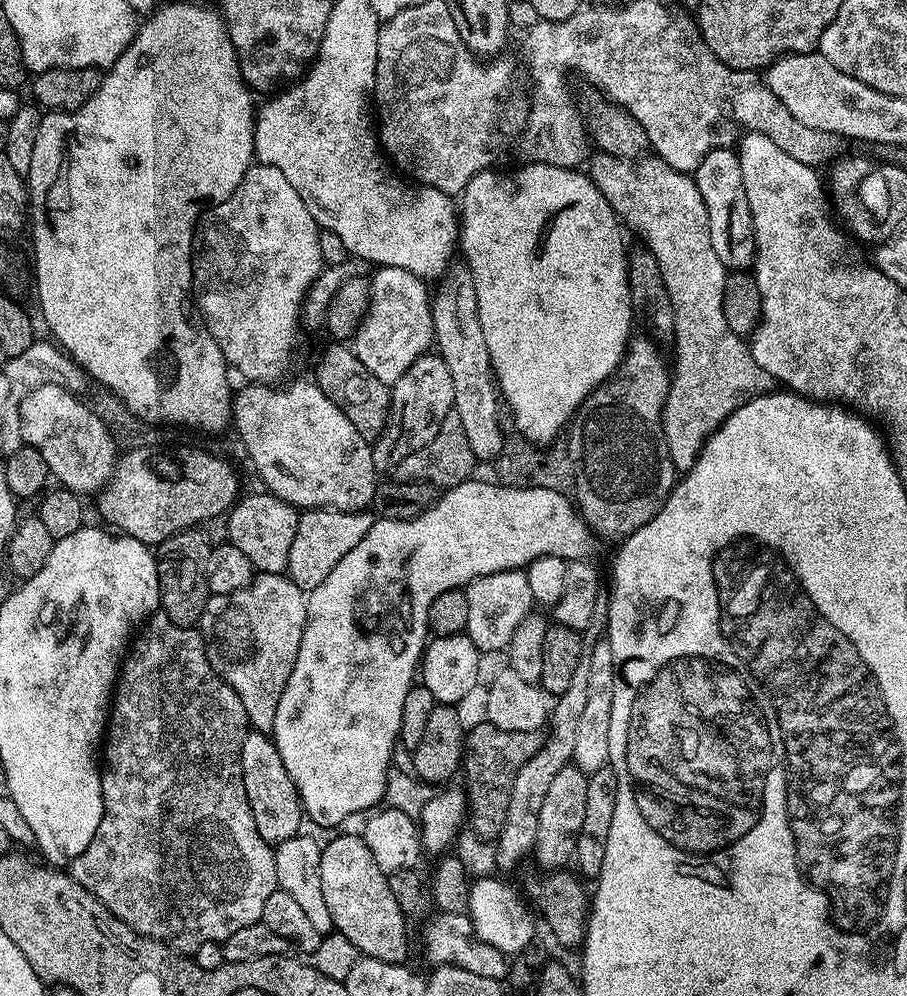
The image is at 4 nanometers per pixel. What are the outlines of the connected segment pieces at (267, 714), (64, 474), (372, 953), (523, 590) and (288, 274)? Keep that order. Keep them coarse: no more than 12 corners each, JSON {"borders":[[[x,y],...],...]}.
{"borders":[[[279,572],[209,595],[198,631],[257,732],[294,670],[306,593]],[[38,386],[20,438],[63,487],[99,493],[118,445],[79,395]],[[363,835],[320,850],[333,929],[403,964],[408,924]],[[527,571],[464,588],[466,635],[503,653],[534,608]],[[259,162],[201,215],[192,295],[245,381],[285,379],[316,223]]]}

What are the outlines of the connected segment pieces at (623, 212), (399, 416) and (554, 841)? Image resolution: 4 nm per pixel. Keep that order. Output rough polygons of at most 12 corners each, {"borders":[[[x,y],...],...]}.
{"borders":[[[659,158],[586,171],[674,306],[664,441],[677,473],[774,381],[726,326],[706,202]],[[438,354],[390,388],[390,423],[372,444],[377,473],[417,452],[454,408]],[[569,764],[549,785],[533,859],[545,871],[576,855],[587,773]]]}

